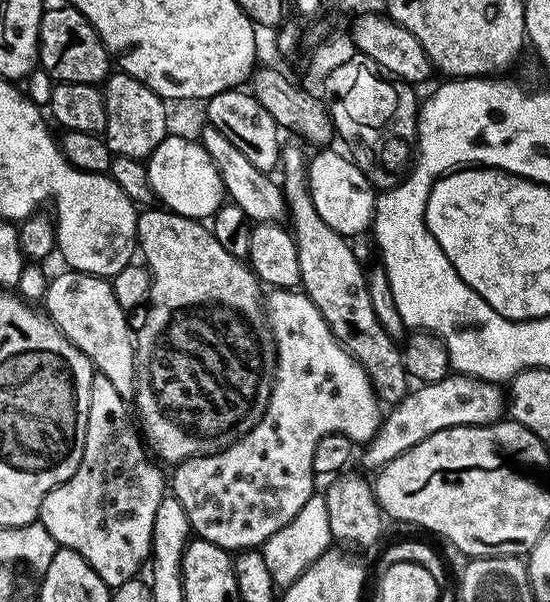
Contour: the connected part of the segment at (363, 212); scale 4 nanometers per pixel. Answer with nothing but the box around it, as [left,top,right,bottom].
[307,150,378,238]

